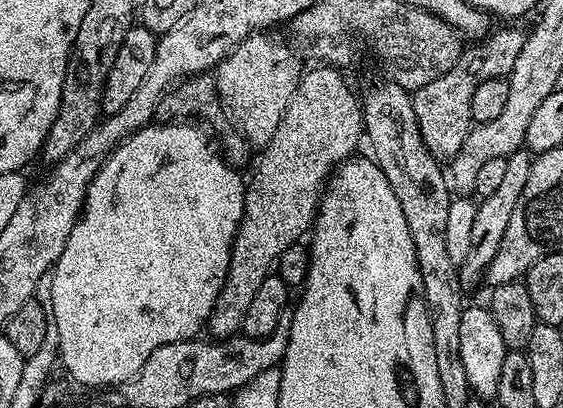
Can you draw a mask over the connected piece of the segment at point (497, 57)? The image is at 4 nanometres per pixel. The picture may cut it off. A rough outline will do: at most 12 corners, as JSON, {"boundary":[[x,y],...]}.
{"boundary":[[501,28],[412,93],[423,142],[459,154],[484,80],[508,77],[526,33]]}

